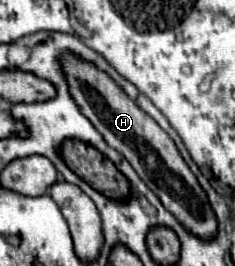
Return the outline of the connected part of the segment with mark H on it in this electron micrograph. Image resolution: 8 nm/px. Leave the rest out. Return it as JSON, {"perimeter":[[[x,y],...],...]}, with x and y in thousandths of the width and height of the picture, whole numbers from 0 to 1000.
{"perimeter":[[[311,203],[268,211],[268,263],[294,308],[302,361],[336,391],[345,421],[430,496],[447,534],[489,556],[566,624],[591,669],[677,737],[694,774],[838,895],[906,902],[923,887],[923,812],[881,774],[881,729],[847,699],[830,654],[770,594],[736,526],[677,481],[677,466],[626,436],[447,271],[413,263]]]}

